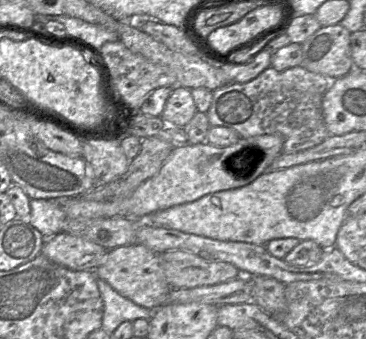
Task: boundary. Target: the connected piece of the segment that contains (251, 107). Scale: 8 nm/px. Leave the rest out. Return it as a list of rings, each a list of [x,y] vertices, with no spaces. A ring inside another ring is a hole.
[[[302,66],[277,71],[267,68],[255,79],[246,83],[229,83],[213,91],[213,100],[207,112],[210,126],[222,126],[234,129],[243,138],[258,135],[280,134],[284,139],[283,153],[290,154],[312,148],[329,136],[323,117],[323,97],[331,87],[331,80],[337,78],[325,77],[313,73]]]

